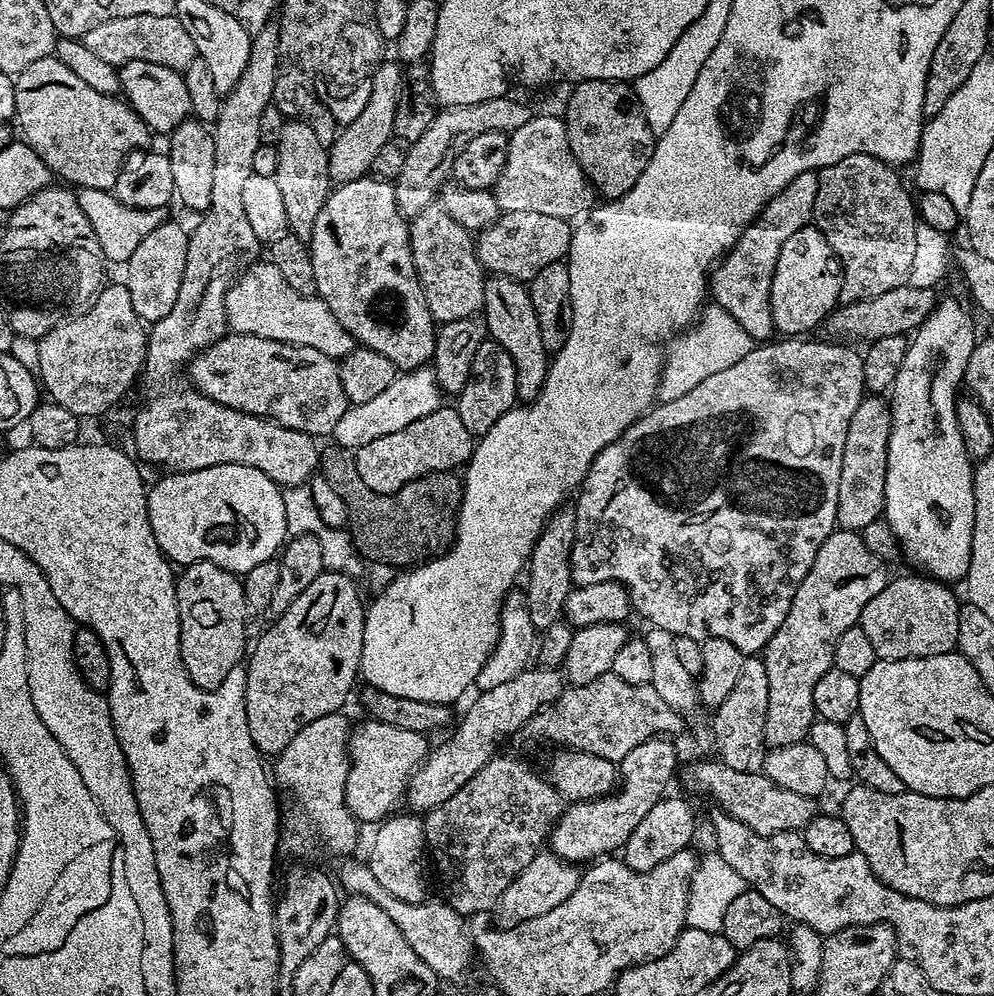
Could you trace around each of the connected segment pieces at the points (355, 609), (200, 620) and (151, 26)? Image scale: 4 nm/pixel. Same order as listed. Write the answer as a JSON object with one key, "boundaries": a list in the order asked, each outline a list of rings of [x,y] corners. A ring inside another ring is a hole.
{"boundaries":[[[[327,570],[321,572],[318,578],[314,578],[314,582],[310,582],[310,586],[306,586],[306,590],[302,590],[302,594],[298,594],[298,598],[294,598],[294,602],[290,602],[290,606],[284,611],[284,613],[282,613],[281,616],[277,616],[271,621],[272,625],[270,625],[269,628],[257,638],[256,645],[254,645],[253,648],[251,645],[250,651],[246,656],[246,667],[248,670],[248,673],[246,674],[246,722],[250,726],[250,738],[254,742],[254,746],[265,757],[269,756],[268,758],[275,758],[279,756],[282,750],[286,750],[286,746],[290,746],[290,742],[294,738],[294,734],[298,734],[298,730],[302,730],[302,726],[306,726],[310,722],[314,722],[314,718],[322,718],[331,712],[340,712],[341,709],[343,709],[343,704],[348,700],[348,695],[350,695],[352,692],[352,687],[354,687],[353,692],[357,687],[356,676],[358,680],[358,673],[360,672],[360,659],[362,658],[362,638],[364,637],[364,614],[366,611],[366,604],[365,601],[360,601],[360,592],[358,589],[356,589],[356,586],[358,586],[357,581],[351,578],[351,576],[345,575],[343,572],[331,572]]],[[[196,560],[193,564],[187,565],[181,572],[184,573],[179,573],[176,576],[176,614],[180,622],[180,657],[182,658],[182,666],[190,678],[190,682],[194,682],[196,688],[214,690],[218,686],[222,686],[222,682],[226,682],[226,674],[230,674],[230,670],[241,667],[246,656],[246,644],[244,648],[244,616],[246,617],[244,586],[241,577],[237,573],[228,572],[222,566],[218,566],[209,560]]],[[[130,14],[126,18],[110,18],[82,37],[86,50],[98,54],[102,62],[119,66],[126,62],[158,62],[162,66],[188,68],[190,62],[197,59],[194,38],[186,34],[186,26],[178,22],[175,14],[159,16],[158,14]]]]}

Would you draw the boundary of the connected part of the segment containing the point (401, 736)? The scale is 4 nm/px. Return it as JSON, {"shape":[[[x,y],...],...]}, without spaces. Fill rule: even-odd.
{"shape":[[[365,719],[365,724],[360,724],[351,729],[346,741],[348,746],[348,777],[346,778],[346,806],[356,817],[357,821],[376,820],[380,822],[393,811],[396,799],[401,799],[402,793],[407,789],[408,780],[413,772],[424,763],[429,755],[430,747],[426,741],[425,733],[406,730],[398,726],[390,726],[381,720]]]}

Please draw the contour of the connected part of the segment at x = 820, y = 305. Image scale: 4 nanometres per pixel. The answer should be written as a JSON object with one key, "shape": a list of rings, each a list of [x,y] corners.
{"shape":[[[809,222],[805,228],[794,230],[794,234],[790,234],[786,242],[782,242],[770,292],[780,292],[780,296],[788,300],[788,312],[792,312],[796,320],[812,321],[812,316],[819,316],[824,320],[833,311],[828,300],[836,304],[841,295],[842,272],[835,252],[826,242],[822,230],[818,230],[815,224]]]}

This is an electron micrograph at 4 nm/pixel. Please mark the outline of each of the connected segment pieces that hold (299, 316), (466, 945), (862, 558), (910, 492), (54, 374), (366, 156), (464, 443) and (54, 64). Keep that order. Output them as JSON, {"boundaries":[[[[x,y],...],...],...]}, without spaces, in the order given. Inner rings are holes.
{"boundaries":[[[[255,262],[240,272],[228,286],[224,308],[227,327],[241,336],[310,346],[333,358],[344,356],[354,347],[352,335],[341,326],[338,318],[334,318],[324,301],[316,296],[298,294],[271,262]]],[[[352,862],[341,863],[344,865],[340,868],[340,876],[338,875],[339,887],[345,893],[353,896],[365,896],[378,906],[382,906],[382,910],[386,910],[386,914],[390,914],[394,924],[402,930],[409,946],[422,958],[422,962],[426,962],[426,966],[430,966],[430,970],[436,972],[437,977],[444,979],[445,976],[448,980],[454,980],[467,970],[468,963],[474,960],[474,945],[466,928],[464,932],[465,921],[448,903],[411,904],[405,900],[399,900],[384,889],[382,882],[378,882],[378,878],[372,873],[372,869],[368,867],[367,863],[348,863]]],[[[833,530],[826,542],[818,546],[818,554],[814,554],[814,562],[806,578],[802,578],[802,582],[797,586],[782,626],[778,626],[762,653],[766,678],[770,678],[764,727],[764,739],[769,749],[801,743],[811,733],[812,725],[817,719],[814,686],[818,686],[818,678],[822,678],[822,674],[826,674],[834,666],[838,637],[846,630],[859,625],[864,604],[874,598],[878,590],[888,585],[890,573],[884,568],[887,568],[885,561],[866,550],[866,542],[862,542],[859,531]]],[[[941,299],[933,311],[922,322],[914,332],[916,341],[911,341],[906,350],[906,358],[896,375],[896,382],[890,389],[890,407],[892,410],[892,433],[888,443],[888,465],[886,466],[886,490],[884,491],[884,511],[883,519],[887,520],[890,530],[896,535],[896,543],[899,551],[904,552],[904,556],[912,564],[917,564],[919,571],[923,575],[941,582],[953,582],[952,580],[963,581],[968,575],[968,563],[972,553],[972,531],[976,521],[976,491],[972,485],[974,479],[974,464],[968,455],[962,434],[958,430],[956,421],[956,401],[958,393],[956,387],[960,380],[965,379],[968,370],[968,359],[972,357],[972,352],[976,349],[978,335],[972,329],[972,320],[968,317],[968,312],[956,300]]],[[[123,283],[101,287],[98,295],[87,305],[81,316],[72,316],[61,324],[53,323],[48,333],[40,340],[36,356],[40,359],[42,388],[49,392],[51,403],[66,406],[75,416],[103,417],[107,408],[112,408],[124,396],[124,391],[138,380],[144,367],[146,355],[146,328],[134,306],[130,294]]],[[[381,63],[372,76],[372,89],[366,106],[362,106],[362,112],[356,118],[347,121],[341,127],[344,129],[340,133],[335,133],[336,141],[328,148],[329,181],[342,185],[351,180],[361,179],[371,169],[379,151],[393,139],[396,108],[402,103],[402,68],[399,63],[396,64]]],[[[441,406],[424,418],[418,418],[418,422],[410,422],[403,430],[382,434],[382,438],[374,438],[374,442],[366,442],[366,446],[355,449],[356,473],[372,492],[396,492],[419,476],[459,469],[459,464],[461,467],[471,457],[473,447],[474,438],[466,426],[462,426],[462,418],[455,407]]],[[[55,55],[30,62],[30,66],[18,73],[15,81],[14,120],[24,124],[19,135],[37,152],[53,177],[61,176],[64,179],[61,181],[77,189],[115,185],[125,163],[123,160],[135,148],[147,149],[151,145],[148,143],[154,139],[148,130],[127,132],[128,123],[136,128],[145,127],[143,118],[131,104],[116,96],[102,94],[94,90],[94,86],[86,86],[86,82],[82,82],[74,70],[66,70]]]]}

